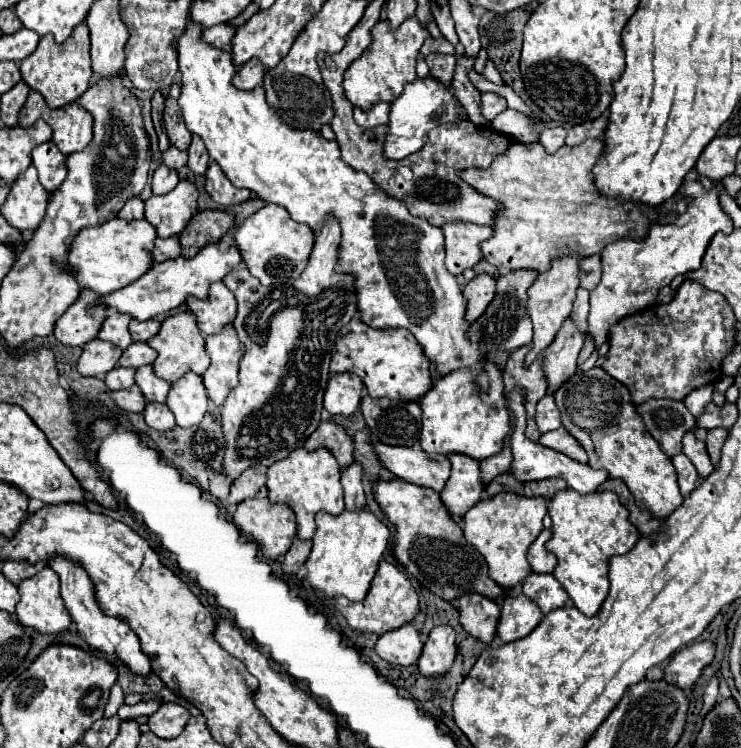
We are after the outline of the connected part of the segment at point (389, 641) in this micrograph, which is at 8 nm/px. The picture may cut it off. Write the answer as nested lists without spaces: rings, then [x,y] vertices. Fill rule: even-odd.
[[[406,624],[398,630],[386,632],[376,642],[376,654],[396,666],[412,666],[422,654],[420,634],[412,624]]]

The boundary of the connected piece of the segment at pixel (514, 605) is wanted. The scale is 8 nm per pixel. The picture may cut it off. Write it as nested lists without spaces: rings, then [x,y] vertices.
[[[508,594],[500,620],[496,626],[496,636],[500,642],[514,642],[528,636],[542,620],[540,608],[528,600],[524,594]]]

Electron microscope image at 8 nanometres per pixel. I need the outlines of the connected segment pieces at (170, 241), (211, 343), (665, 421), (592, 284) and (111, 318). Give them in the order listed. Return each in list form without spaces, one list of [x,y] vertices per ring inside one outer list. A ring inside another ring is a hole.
[[[158,238],[152,248],[152,260],[154,262],[164,262],[168,258],[178,258],[180,256],[180,242],[178,238]]]
[[[226,324],[222,332],[206,336],[206,354],[210,356],[210,366],[202,374],[208,398],[222,406],[226,396],[238,384],[238,364],[244,356],[244,348],[236,336],[232,324]]]
[[[648,400],[636,406],[646,430],[660,444],[664,454],[682,452],[682,436],[694,428],[694,416],[684,402],[678,400]]]
[[[588,256],[580,260],[580,286],[586,290],[594,290],[600,282],[602,276],[602,264],[600,264],[600,256]]]
[[[108,312],[98,338],[100,340],[108,340],[112,344],[116,344],[118,348],[128,348],[128,344],[132,344],[132,336],[128,332],[128,324],[130,324],[130,316],[126,314],[118,314],[118,312]]]

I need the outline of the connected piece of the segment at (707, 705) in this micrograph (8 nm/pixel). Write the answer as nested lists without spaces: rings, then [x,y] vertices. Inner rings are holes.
[[[714,676],[712,680],[710,680],[710,684],[706,686],[706,690],[704,690],[704,704],[702,704],[702,710],[700,710],[700,714],[698,714],[698,718],[704,718],[710,710],[712,710],[712,706],[718,702],[718,678]]]

